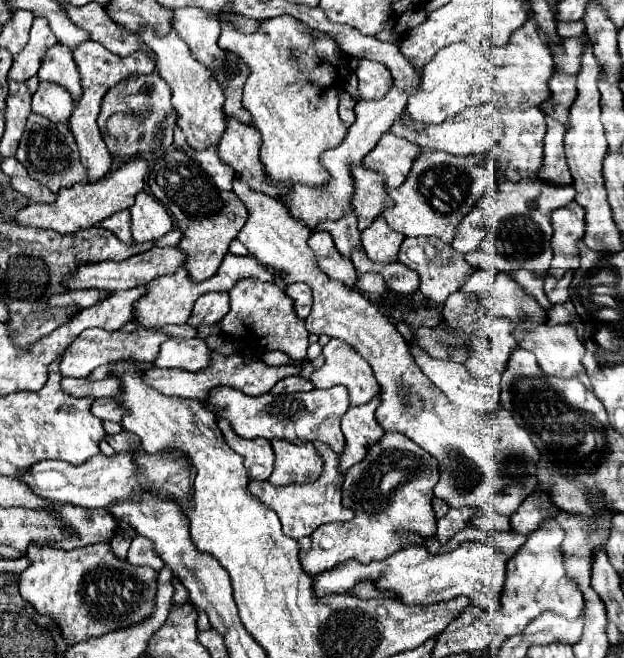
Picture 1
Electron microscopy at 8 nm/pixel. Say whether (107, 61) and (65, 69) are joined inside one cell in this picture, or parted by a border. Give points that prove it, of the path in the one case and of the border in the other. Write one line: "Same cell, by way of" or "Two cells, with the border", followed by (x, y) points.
Two cells, with the border (71, 49), (74, 63), (77, 65), (78, 68), (78, 75), (80, 75), (80, 83), (82, 88), (82, 93), (79, 94), (78, 98), (75, 98)

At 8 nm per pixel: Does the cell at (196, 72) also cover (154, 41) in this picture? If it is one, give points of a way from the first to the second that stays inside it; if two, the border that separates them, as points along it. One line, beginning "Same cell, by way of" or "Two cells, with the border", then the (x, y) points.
Same cell, by way of (174, 63)

